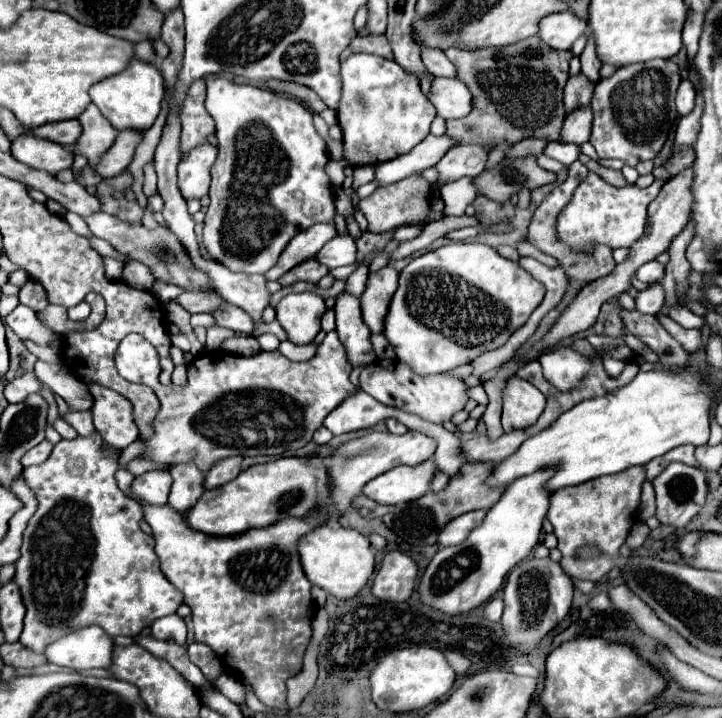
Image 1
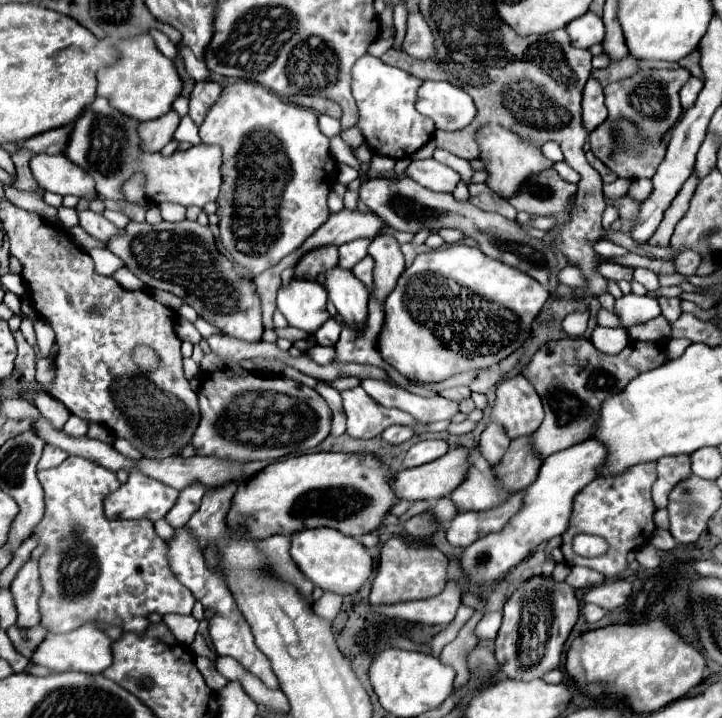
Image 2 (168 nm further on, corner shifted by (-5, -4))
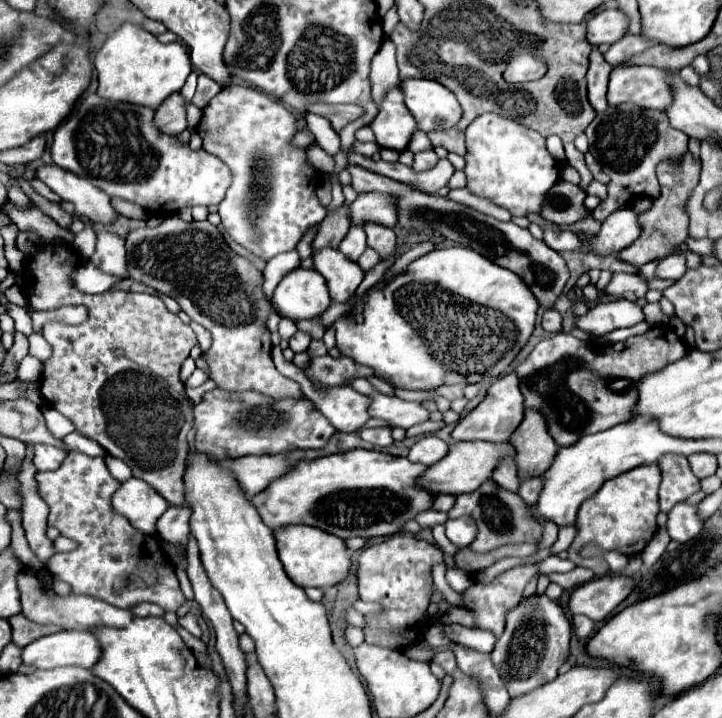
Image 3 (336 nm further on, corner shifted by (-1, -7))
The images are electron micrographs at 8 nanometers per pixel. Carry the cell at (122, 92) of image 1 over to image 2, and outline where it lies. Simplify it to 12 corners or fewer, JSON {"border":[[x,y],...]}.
{"border":[[149,33],[121,39],[97,95],[149,121],[183,87]]}

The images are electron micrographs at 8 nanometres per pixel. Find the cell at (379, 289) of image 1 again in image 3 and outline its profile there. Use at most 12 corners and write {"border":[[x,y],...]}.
{"border":[[365,224],[367,246],[381,260],[395,254],[395,232]]}

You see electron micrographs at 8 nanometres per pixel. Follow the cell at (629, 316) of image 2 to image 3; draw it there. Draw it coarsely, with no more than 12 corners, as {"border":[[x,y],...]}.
{"border":[[625,298],[597,304],[577,326],[593,336],[645,322]]}

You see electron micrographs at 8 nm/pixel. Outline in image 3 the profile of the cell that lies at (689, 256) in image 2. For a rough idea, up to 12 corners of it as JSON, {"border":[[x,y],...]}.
{"border":[[685,252],[663,258],[657,278],[677,280],[685,274]]}

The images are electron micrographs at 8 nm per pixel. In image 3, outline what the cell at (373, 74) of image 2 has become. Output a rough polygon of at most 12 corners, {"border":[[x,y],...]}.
{"border":[[393,86],[369,124],[381,148],[405,152],[417,120]]}

